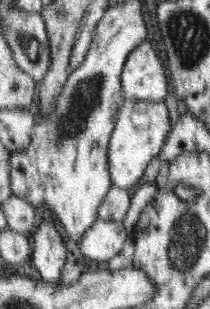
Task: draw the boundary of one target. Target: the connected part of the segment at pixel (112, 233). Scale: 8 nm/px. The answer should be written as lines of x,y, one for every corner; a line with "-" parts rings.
97,220
77,245
82,255
94,266
98,261
109,261
123,249
128,233
118,221

